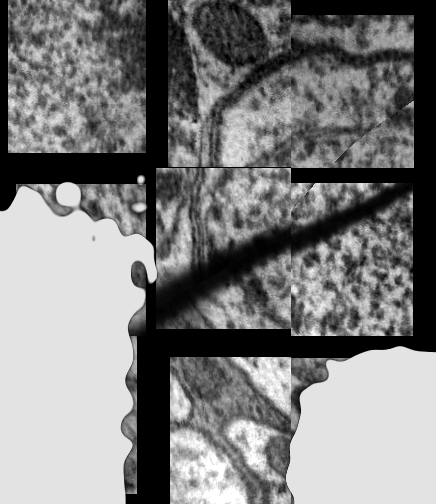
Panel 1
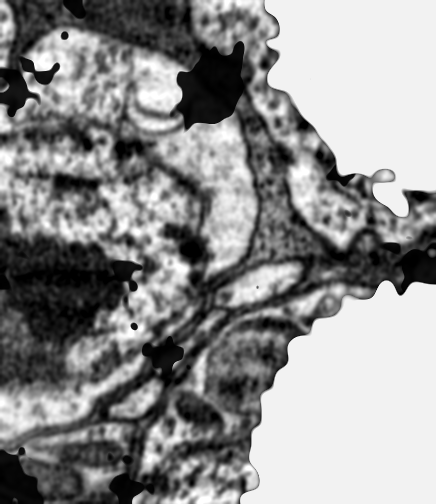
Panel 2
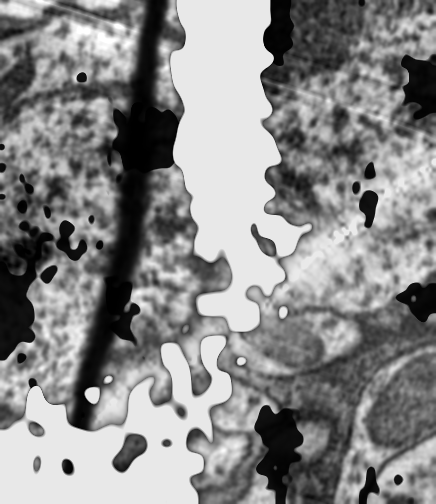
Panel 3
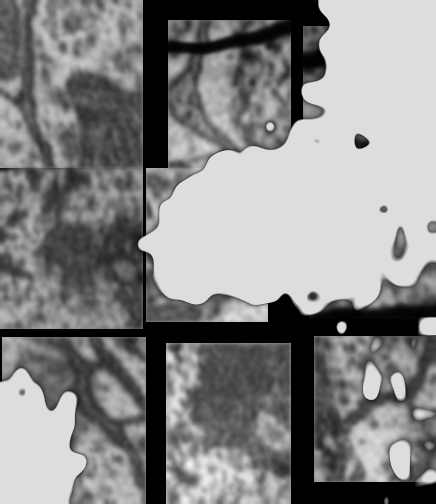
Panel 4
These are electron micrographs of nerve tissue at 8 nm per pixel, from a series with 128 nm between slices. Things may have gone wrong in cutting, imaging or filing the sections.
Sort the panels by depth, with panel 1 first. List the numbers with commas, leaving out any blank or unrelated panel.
1, 3, 4, 2

